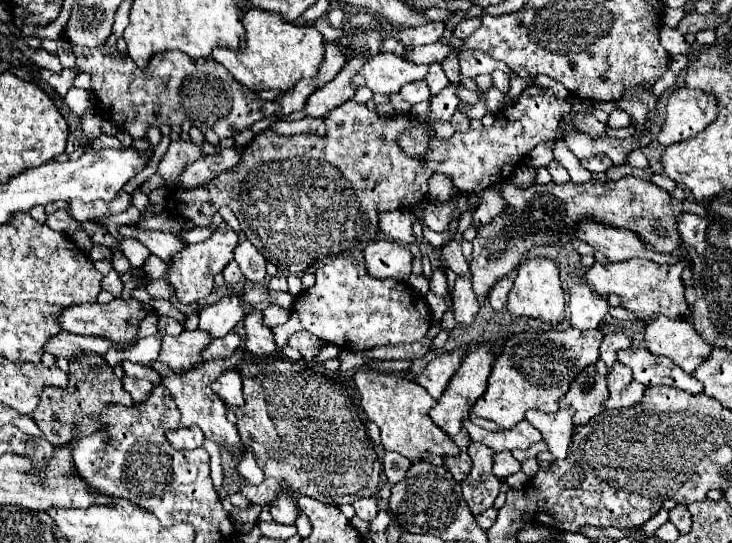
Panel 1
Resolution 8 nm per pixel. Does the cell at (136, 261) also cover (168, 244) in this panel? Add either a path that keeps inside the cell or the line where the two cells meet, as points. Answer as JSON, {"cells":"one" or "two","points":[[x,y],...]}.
{"cells":"two","points":[[123,237],[138,239],[142,244],[144,244],[146,248],[148,248],[151,254]]}

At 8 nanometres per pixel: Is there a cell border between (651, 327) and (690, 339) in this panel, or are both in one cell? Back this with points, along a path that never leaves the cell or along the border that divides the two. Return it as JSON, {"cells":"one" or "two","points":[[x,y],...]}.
{"cells":"one","points":[[685,334]]}

